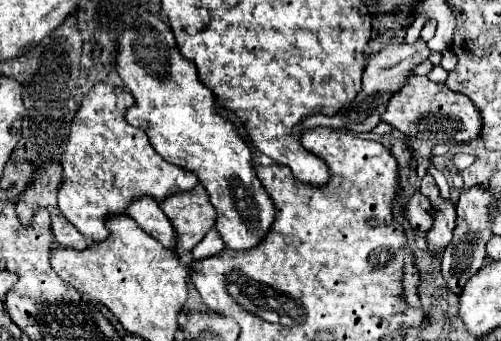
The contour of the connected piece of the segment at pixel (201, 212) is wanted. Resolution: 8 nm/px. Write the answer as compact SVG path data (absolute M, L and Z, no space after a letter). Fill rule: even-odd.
M196 185L186 193L166 197L160 207L176 231L176 247L172 251L178 257L190 253L208 233L208 229L214 227L216 211L210 205L202 185Z

